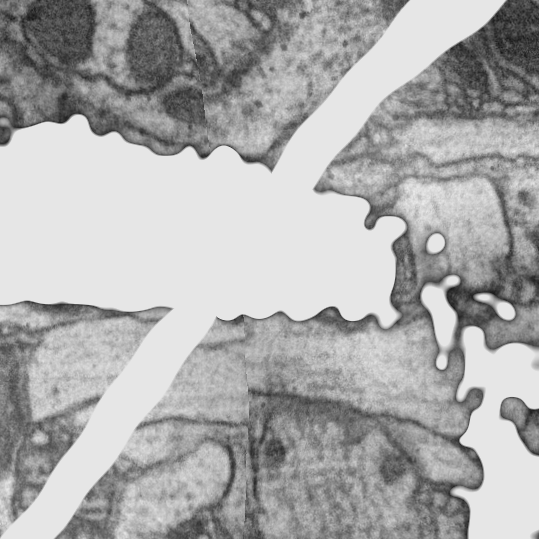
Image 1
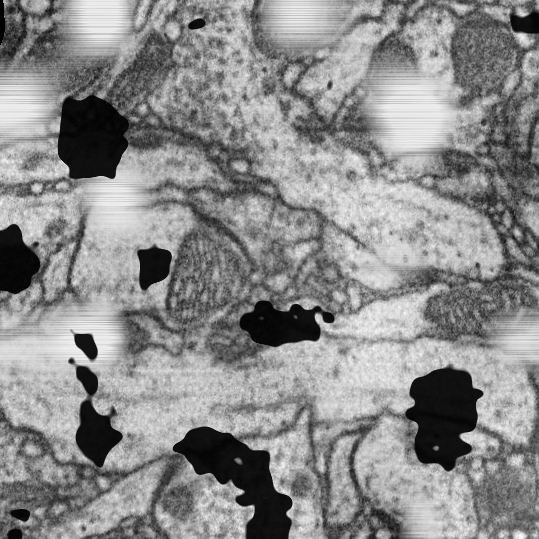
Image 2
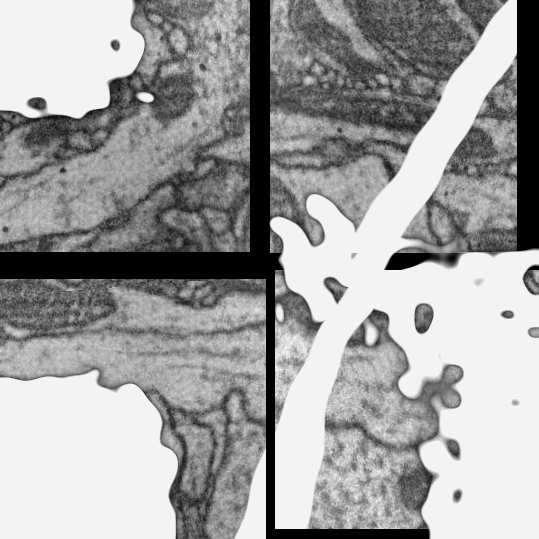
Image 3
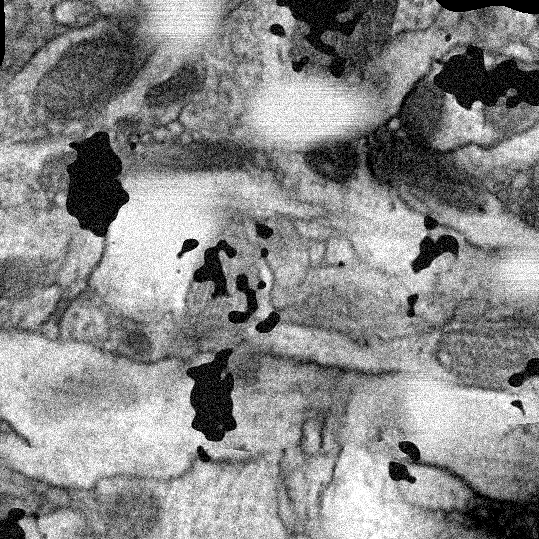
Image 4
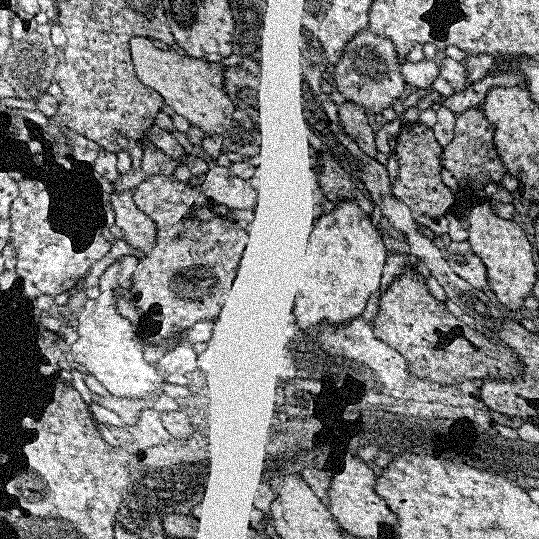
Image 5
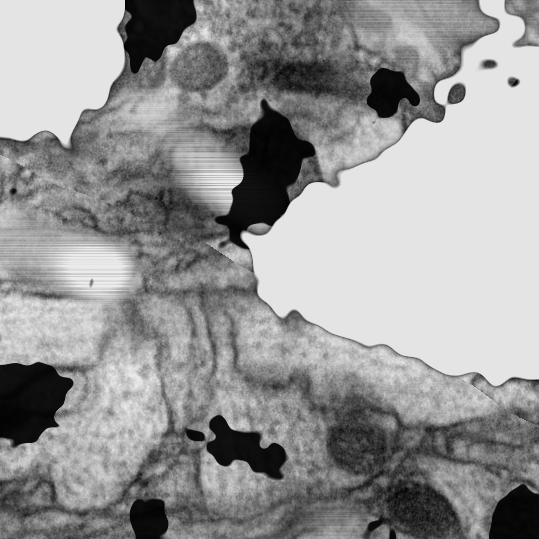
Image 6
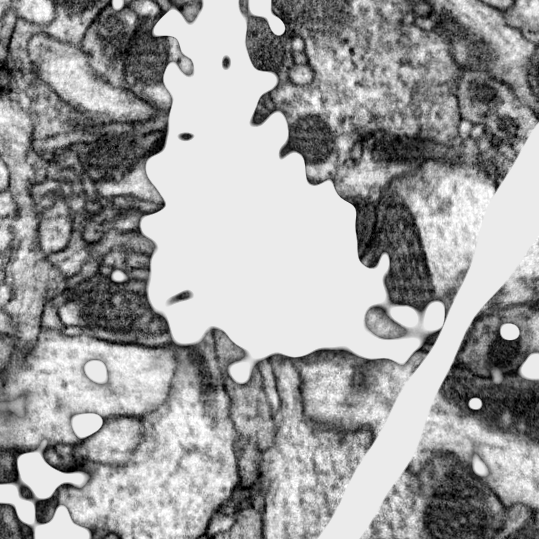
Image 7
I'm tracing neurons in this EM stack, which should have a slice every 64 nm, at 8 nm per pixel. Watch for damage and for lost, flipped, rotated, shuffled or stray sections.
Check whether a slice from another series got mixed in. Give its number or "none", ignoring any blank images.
5

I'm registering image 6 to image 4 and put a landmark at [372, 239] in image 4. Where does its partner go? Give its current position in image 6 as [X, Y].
[150, 143]

